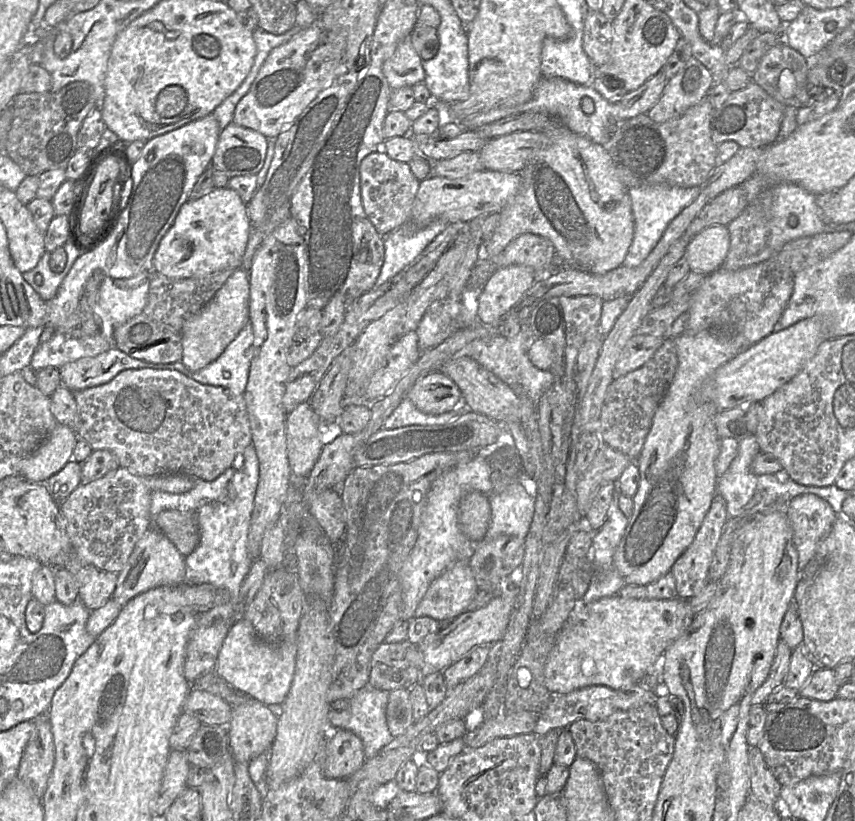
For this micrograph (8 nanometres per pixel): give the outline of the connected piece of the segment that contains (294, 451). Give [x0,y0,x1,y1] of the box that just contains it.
[285,402,341,482]

